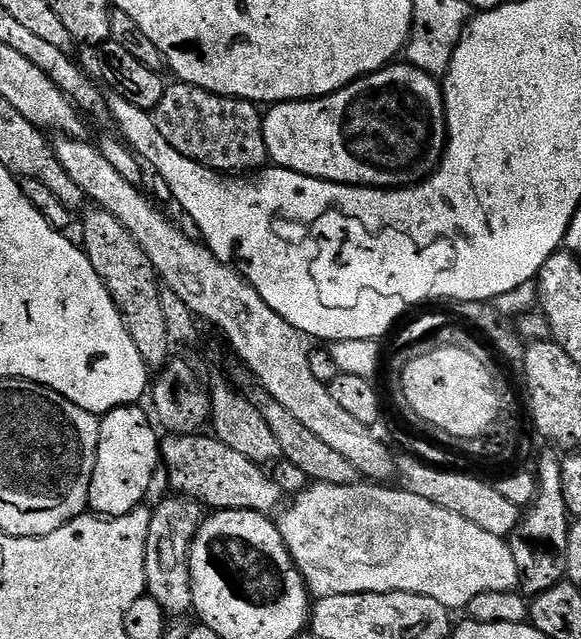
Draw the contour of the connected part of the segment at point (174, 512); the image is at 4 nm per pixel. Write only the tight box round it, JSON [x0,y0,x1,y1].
[145,494,203,618]

